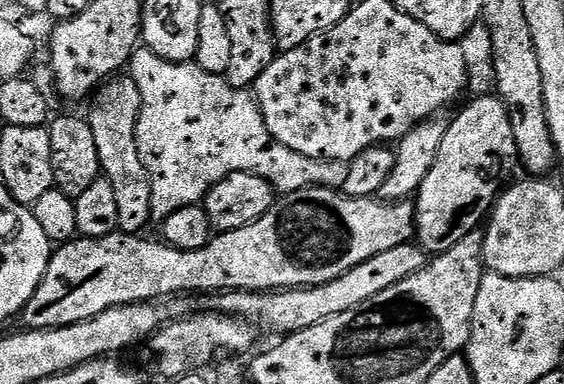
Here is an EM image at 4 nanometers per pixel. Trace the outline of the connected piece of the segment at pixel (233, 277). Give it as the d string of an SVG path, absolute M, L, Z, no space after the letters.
M317 187L315 189L303 189L302 191L283 194L279 198L278 203L273 205L270 211L266 211L266 215L262 215L262 219L258 219L246 227L238 227L229 233L217 232L213 236L212 241L206 243L206 247L198 247L198 251L174 249L171 245L160 239L157 239L157 241L147 241L144 235L132 236L119 231L105 237L77 236L71 241L63 242L53 252L52 259L46 267L46 275L42 279L42 283L36 288L32 298L24 304L22 310L24 323L22 325L24 329L57 329L58 327L73 325L74 323L82 323L86 319L94 319L94 315L102 315L102 311L113 309L119 305L133 305L139 301L154 301L161 297L170 297L173 295L201 295L200 293L204 293L203 295L215 295L221 291L279 291L281 289L302 289L313 285L325 285L342 275L346 275L346 271L350 271L354 267L358 267L362 263L374 259L374 255L378 255L382 251L390 251L390 247L409 244L413 240L415 231L416 211L408 201L382 201L376 197L347 197L339 189L322 189Z

